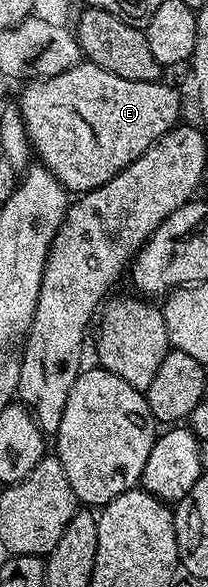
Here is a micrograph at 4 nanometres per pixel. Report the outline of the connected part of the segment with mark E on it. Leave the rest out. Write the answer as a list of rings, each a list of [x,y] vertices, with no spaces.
[[[85,59],[75,67],[54,77],[44,77],[42,81],[31,81],[24,86],[19,100],[21,123],[25,136],[35,154],[36,160],[59,179],[59,183],[70,194],[80,195],[98,189],[107,183],[120,169],[139,159],[159,135],[171,131],[182,120],[181,97],[161,81],[139,83],[135,79],[123,79],[103,71]]]

